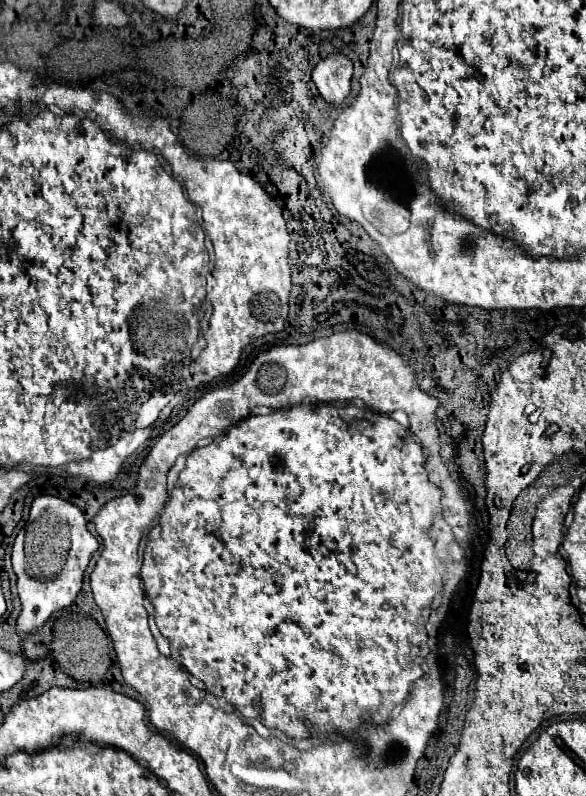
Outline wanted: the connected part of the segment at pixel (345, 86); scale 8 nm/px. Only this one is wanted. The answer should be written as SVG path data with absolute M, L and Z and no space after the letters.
M342 54L326 56L312 70L312 80L320 96L330 106L340 106L348 98L350 78L352 78L352 62Z

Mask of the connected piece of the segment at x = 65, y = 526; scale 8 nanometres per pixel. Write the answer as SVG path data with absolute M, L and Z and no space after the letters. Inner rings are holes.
M48 494L38 496L32 502L30 518L24 528L24 544L20 532L12 548L12 566L22 602L22 614L16 623L17 634L38 632L54 612L64 610L74 602L82 588L84 570L98 546L98 540L86 528L84 514L72 502Z

